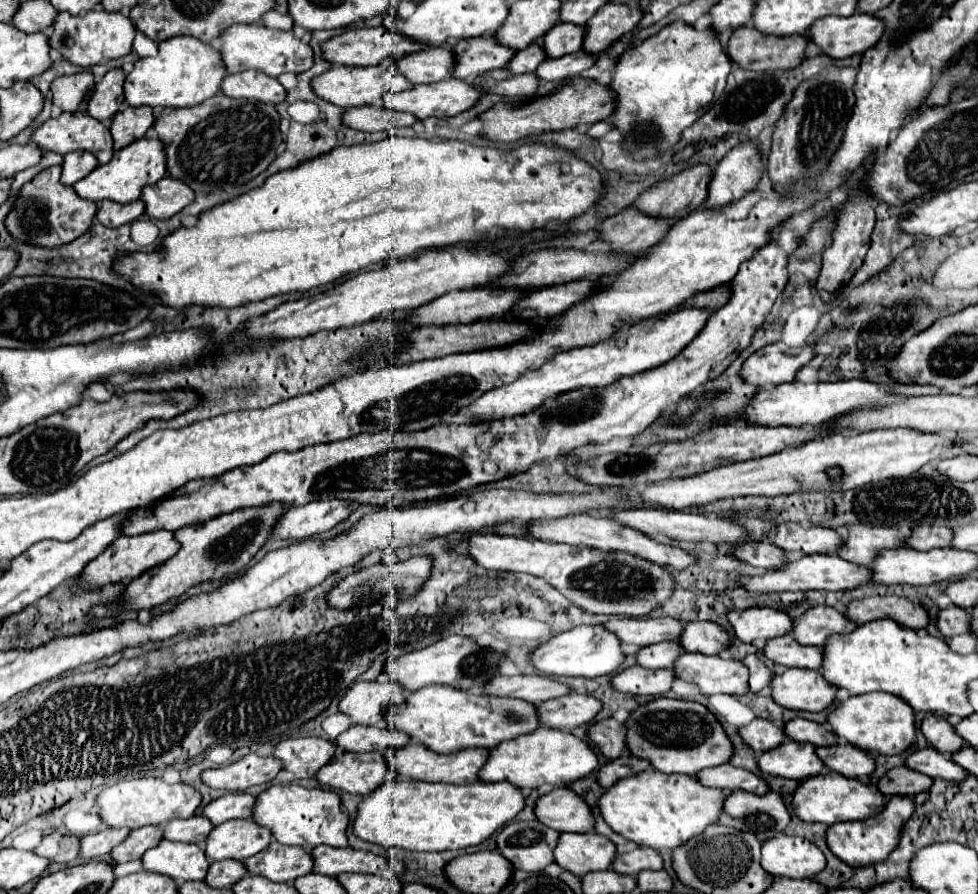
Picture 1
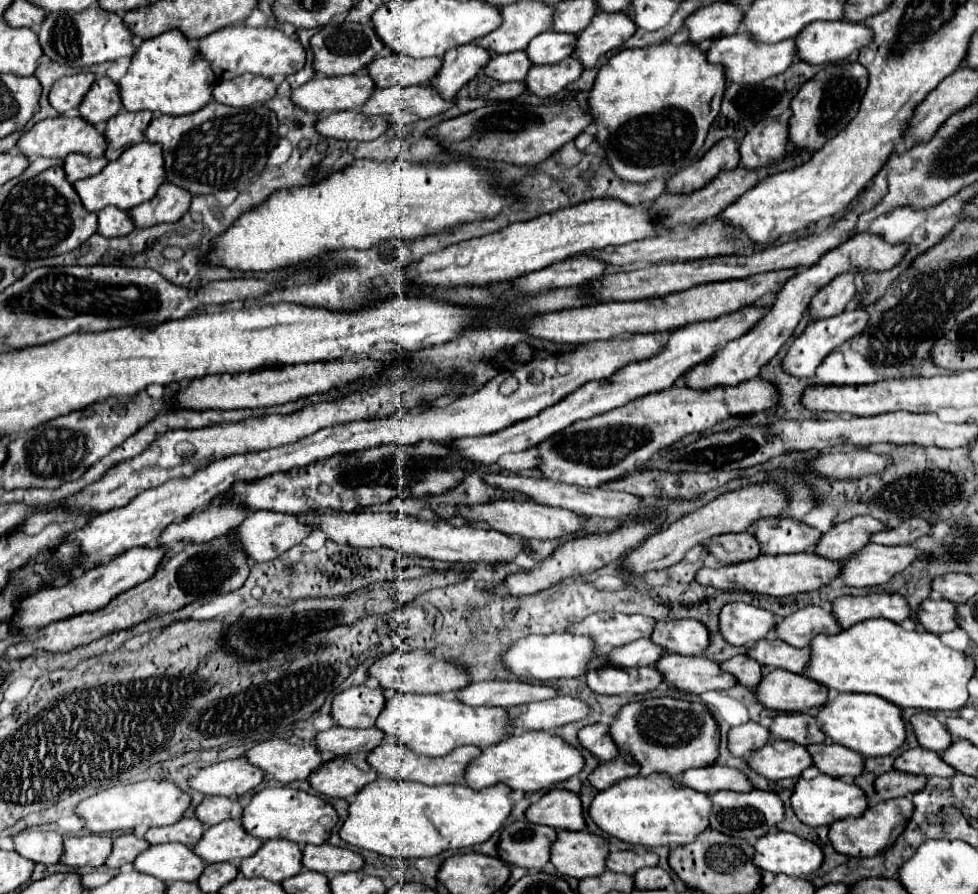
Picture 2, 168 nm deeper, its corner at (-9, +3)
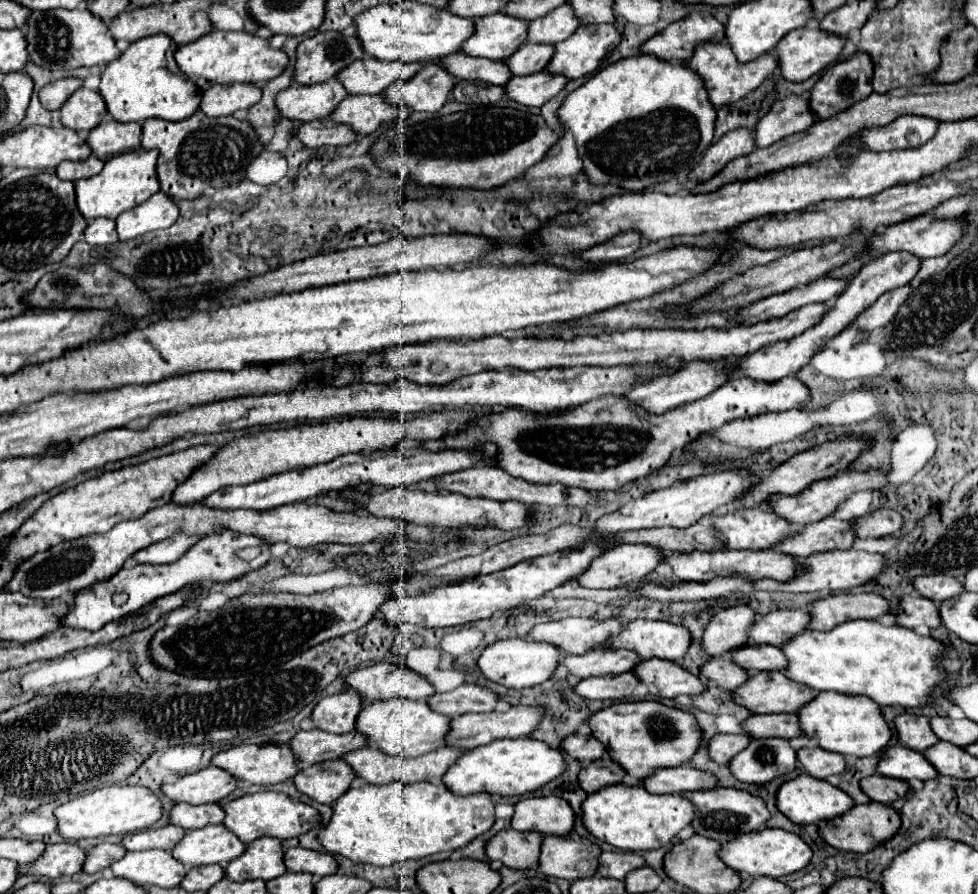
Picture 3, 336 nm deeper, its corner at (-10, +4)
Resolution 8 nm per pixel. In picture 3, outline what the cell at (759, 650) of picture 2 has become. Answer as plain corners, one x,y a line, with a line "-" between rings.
746,644
732,650
732,660
744,670
784,670
786,658
776,646

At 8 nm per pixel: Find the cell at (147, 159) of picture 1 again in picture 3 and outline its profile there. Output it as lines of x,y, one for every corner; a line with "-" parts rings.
138,148
134,152
126,152
120,156
114,156
108,160
100,174
92,178
84,178
76,182
76,204
80,214
86,218
86,222
96,218
110,218
116,220
118,214
136,208
138,204
146,202
152,194
160,190
158,178
156,178
156,150
144,150

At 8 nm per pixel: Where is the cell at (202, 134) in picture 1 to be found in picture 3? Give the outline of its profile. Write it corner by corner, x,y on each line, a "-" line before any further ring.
200,110
182,122
146,120
142,124
142,148
160,150
156,172
162,192
188,200
200,196
206,186
226,188
236,184
246,166
262,152
262,144
256,140
256,132
246,120
236,116
208,118

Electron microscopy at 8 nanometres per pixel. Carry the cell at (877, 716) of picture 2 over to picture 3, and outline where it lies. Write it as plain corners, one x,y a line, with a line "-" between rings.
818,692
814,700
804,704
798,712
800,726
806,738
818,740
818,746
842,756
872,756
878,754
890,740
890,728
884,722
876,702
866,696
844,696
836,692

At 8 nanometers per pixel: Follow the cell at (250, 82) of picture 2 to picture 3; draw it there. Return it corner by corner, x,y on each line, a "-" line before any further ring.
216,84
202,94
200,110
206,116
228,116
236,110
248,110
262,96
254,84

